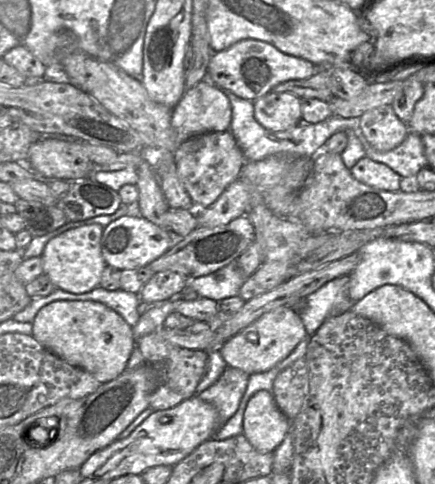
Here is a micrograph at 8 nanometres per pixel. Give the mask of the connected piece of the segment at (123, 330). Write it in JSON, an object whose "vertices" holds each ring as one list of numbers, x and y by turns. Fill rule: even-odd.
{"vertices":[[54,301,40,309,32,326,32,336,47,350,69,364,89,372,101,383,110,381,125,371,136,347,132,327,116,311,96,301]]}

